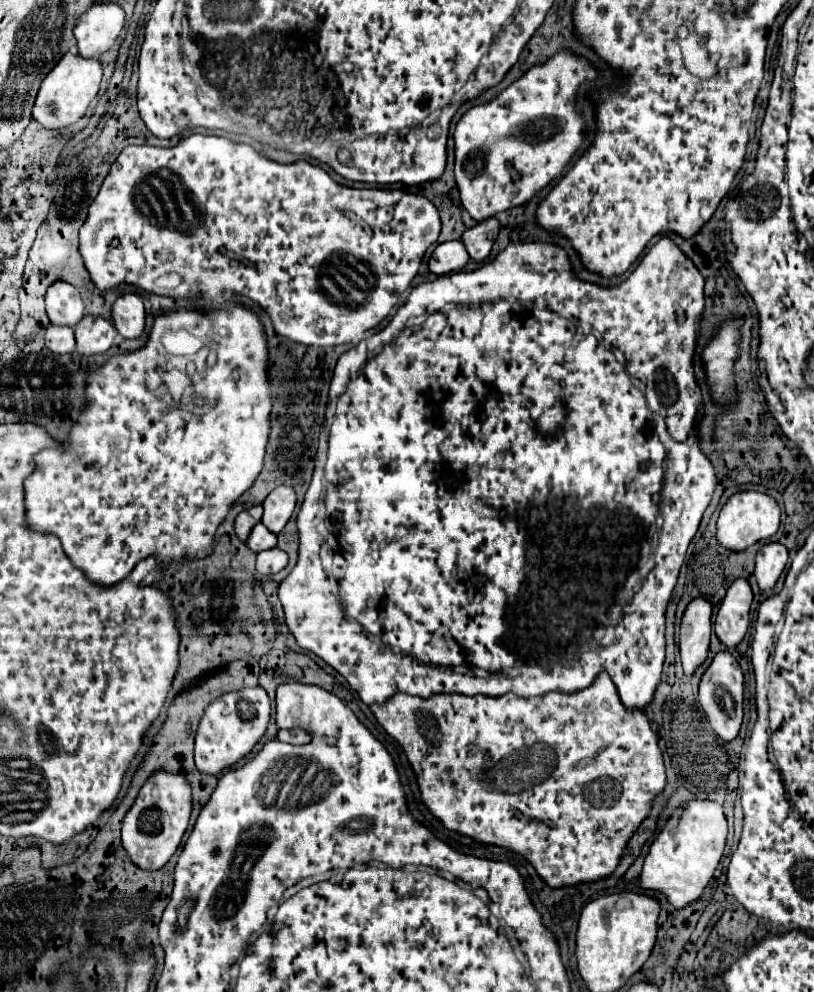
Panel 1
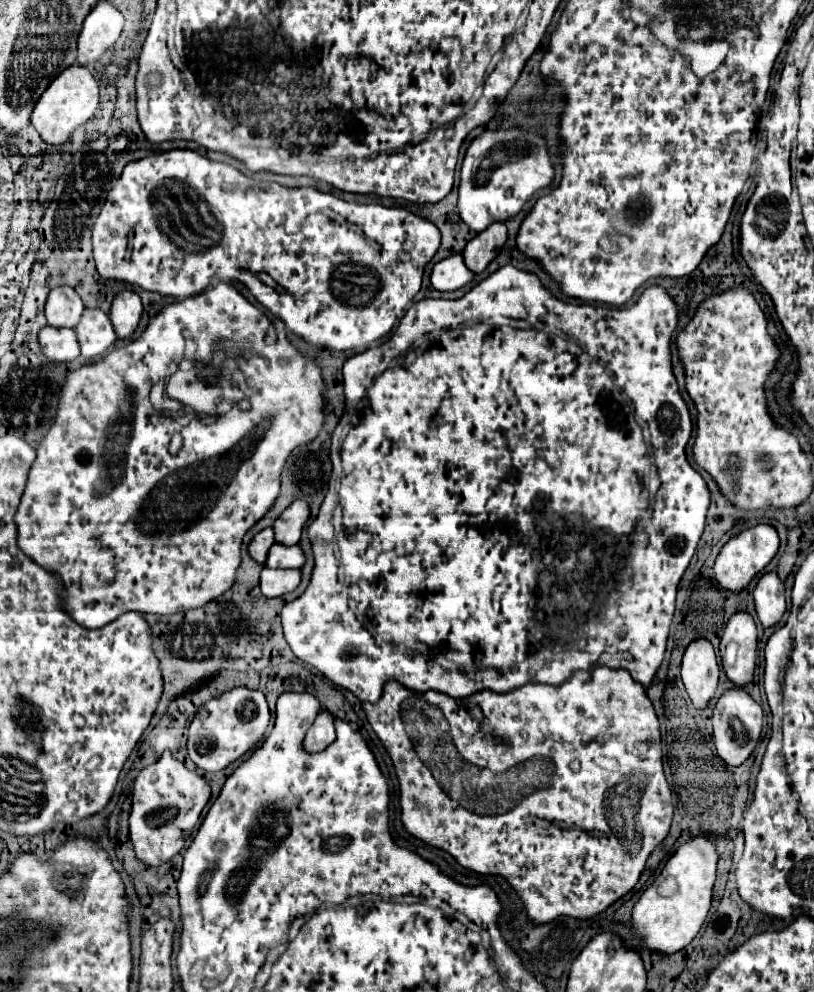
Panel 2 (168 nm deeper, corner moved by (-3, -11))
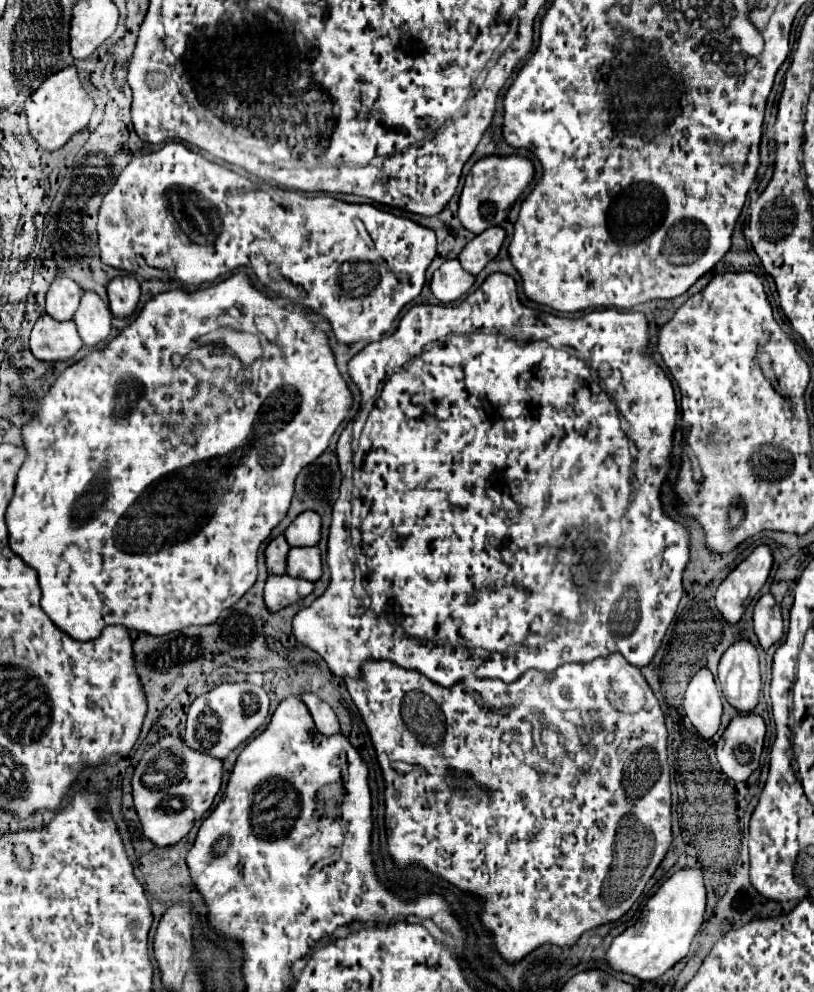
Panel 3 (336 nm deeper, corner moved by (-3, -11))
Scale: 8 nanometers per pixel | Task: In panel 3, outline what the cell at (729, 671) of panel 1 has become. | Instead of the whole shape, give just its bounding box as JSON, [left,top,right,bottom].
[716,712,766,782]

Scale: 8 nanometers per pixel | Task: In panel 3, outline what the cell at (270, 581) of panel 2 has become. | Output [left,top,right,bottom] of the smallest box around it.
[264,574,314,612]

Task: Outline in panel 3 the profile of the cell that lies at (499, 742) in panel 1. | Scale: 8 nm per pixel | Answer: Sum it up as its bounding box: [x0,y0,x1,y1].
[346,654,672,962]

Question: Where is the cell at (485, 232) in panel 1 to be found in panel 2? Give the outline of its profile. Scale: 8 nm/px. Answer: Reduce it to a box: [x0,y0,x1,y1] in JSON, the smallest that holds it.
[462,222,508,274]

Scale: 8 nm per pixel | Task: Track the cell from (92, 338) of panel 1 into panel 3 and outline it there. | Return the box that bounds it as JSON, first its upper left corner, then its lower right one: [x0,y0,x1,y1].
[74,292,112,348]

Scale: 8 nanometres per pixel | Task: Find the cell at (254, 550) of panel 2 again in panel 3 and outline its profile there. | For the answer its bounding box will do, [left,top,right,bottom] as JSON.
[264,534,290,574]

